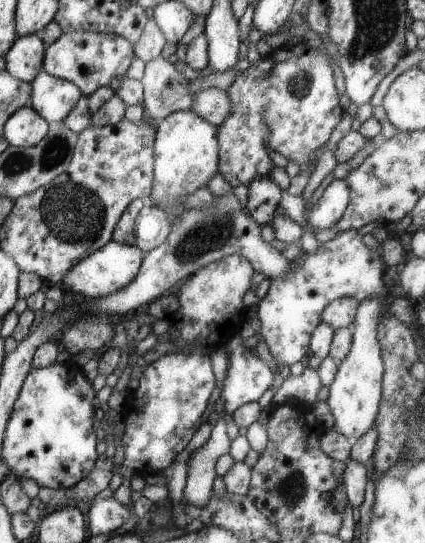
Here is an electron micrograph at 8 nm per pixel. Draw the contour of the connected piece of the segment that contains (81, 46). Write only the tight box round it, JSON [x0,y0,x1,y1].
[42,32,135,97]

